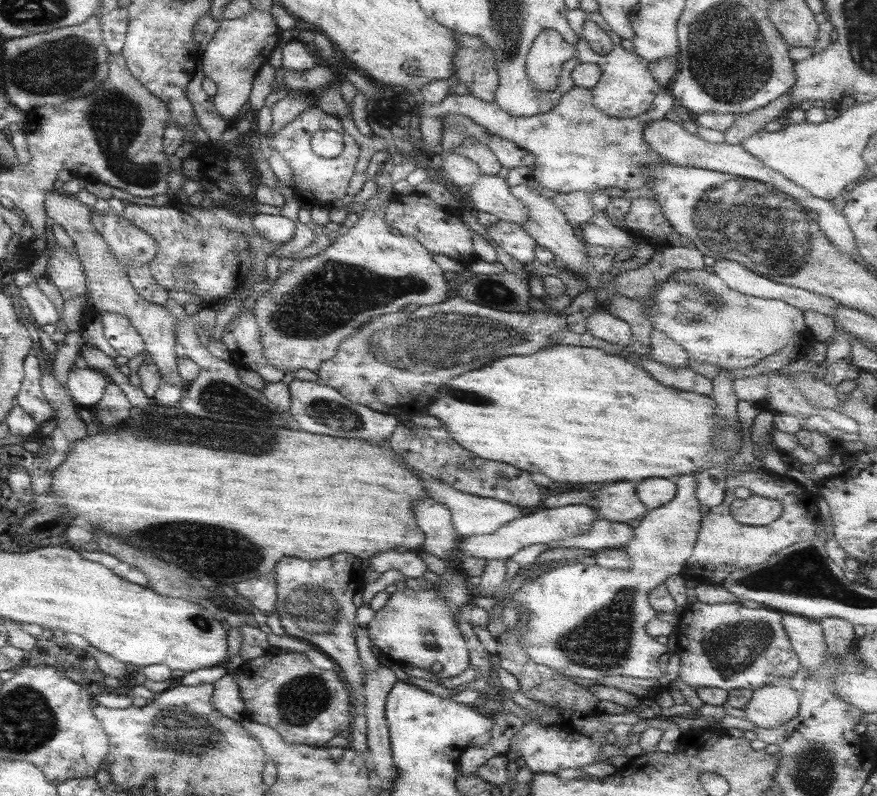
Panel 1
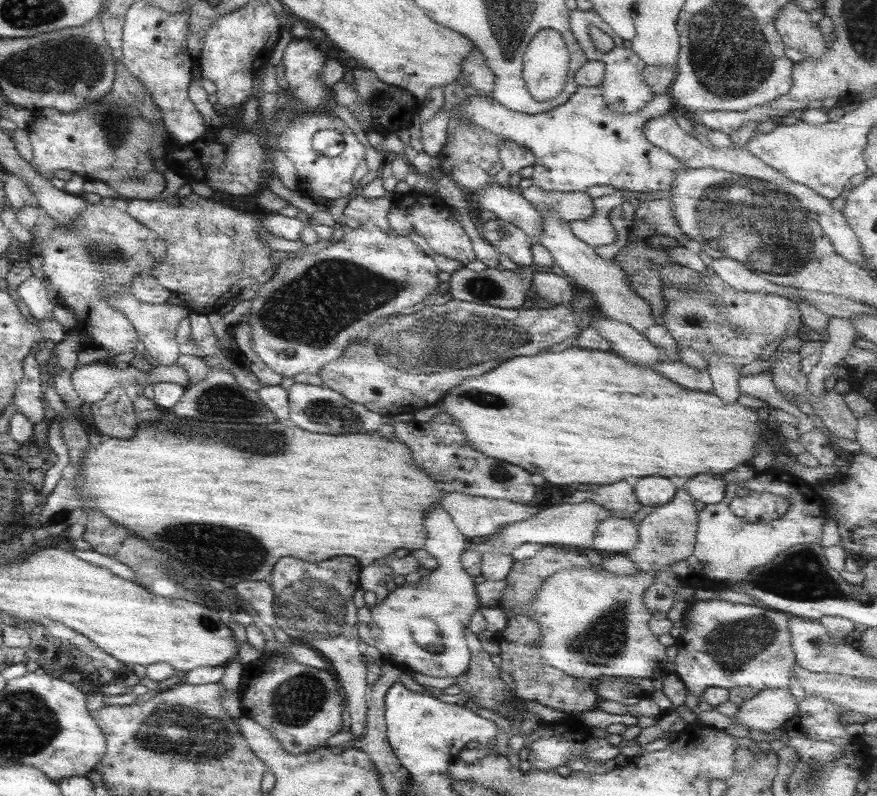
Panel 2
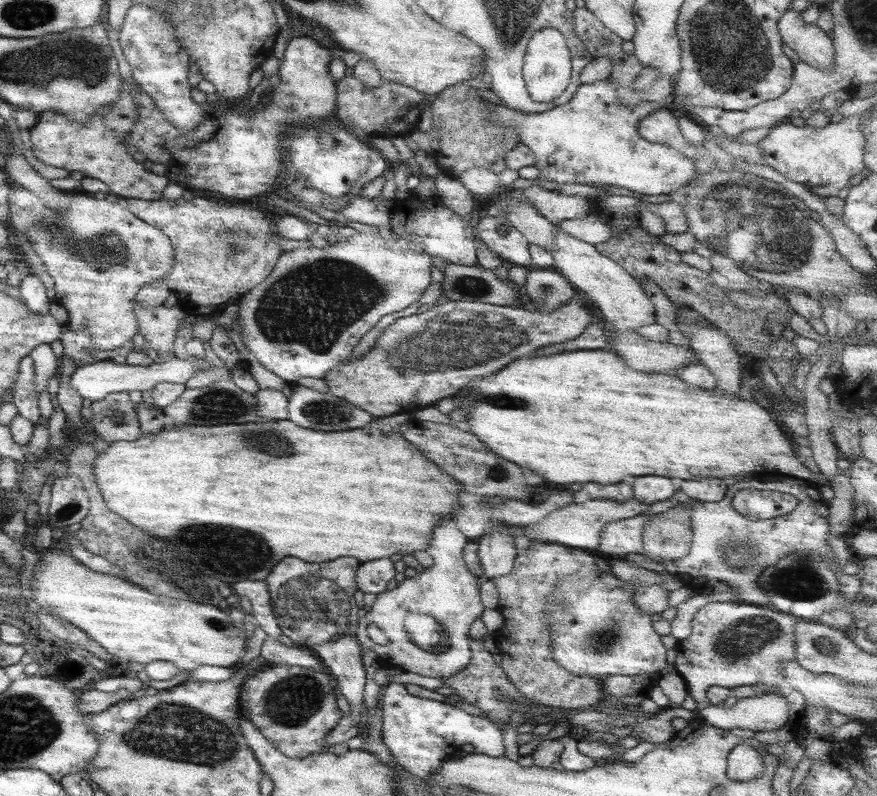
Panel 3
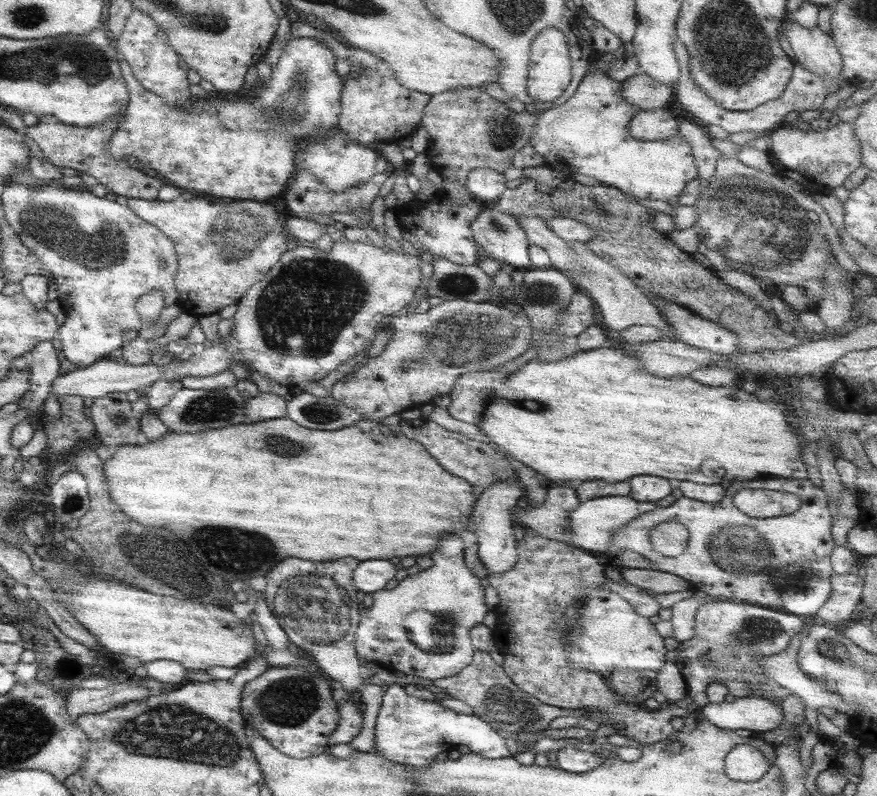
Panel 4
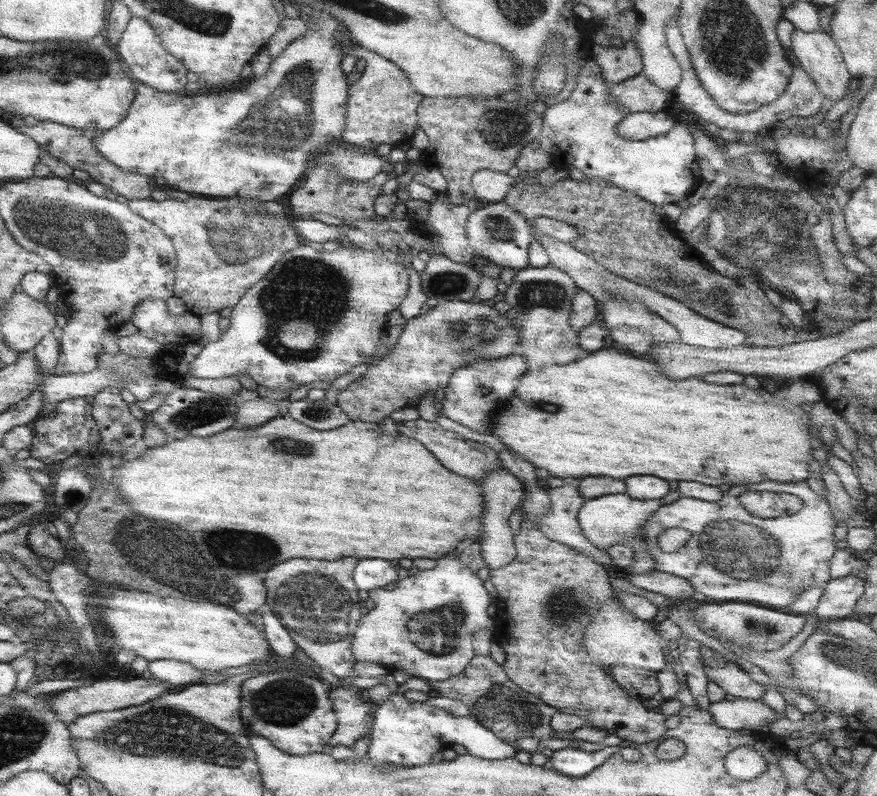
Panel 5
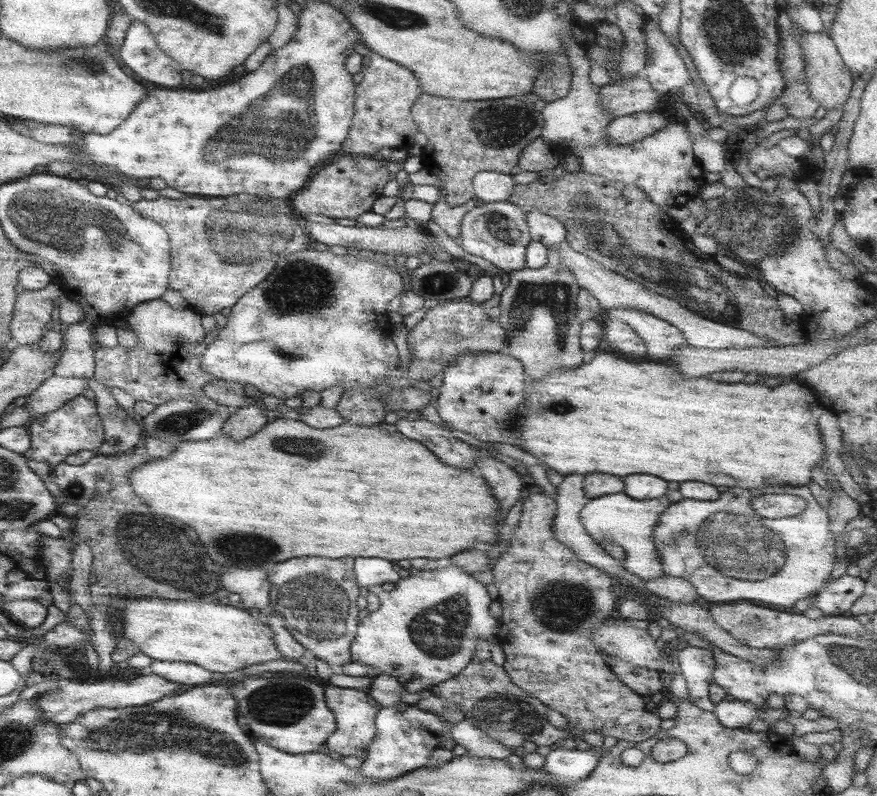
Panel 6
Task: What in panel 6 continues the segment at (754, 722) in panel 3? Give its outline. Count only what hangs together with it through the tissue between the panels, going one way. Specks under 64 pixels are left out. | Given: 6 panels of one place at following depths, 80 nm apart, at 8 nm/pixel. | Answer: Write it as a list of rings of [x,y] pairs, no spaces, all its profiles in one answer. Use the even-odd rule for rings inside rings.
[[[723,700],[712,706],[711,713],[724,728],[741,729],[747,727],[751,721],[757,720],[759,710],[760,708],[747,702]]]

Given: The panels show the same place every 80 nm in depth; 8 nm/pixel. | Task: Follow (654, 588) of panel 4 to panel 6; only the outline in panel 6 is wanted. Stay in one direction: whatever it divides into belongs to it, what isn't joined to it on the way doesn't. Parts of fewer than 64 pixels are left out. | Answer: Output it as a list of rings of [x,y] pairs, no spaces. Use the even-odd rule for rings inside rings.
[[[660,576],[653,580],[642,580],[642,587],[652,595],[670,600],[691,604],[698,598],[695,589],[687,580],[673,576]]]

